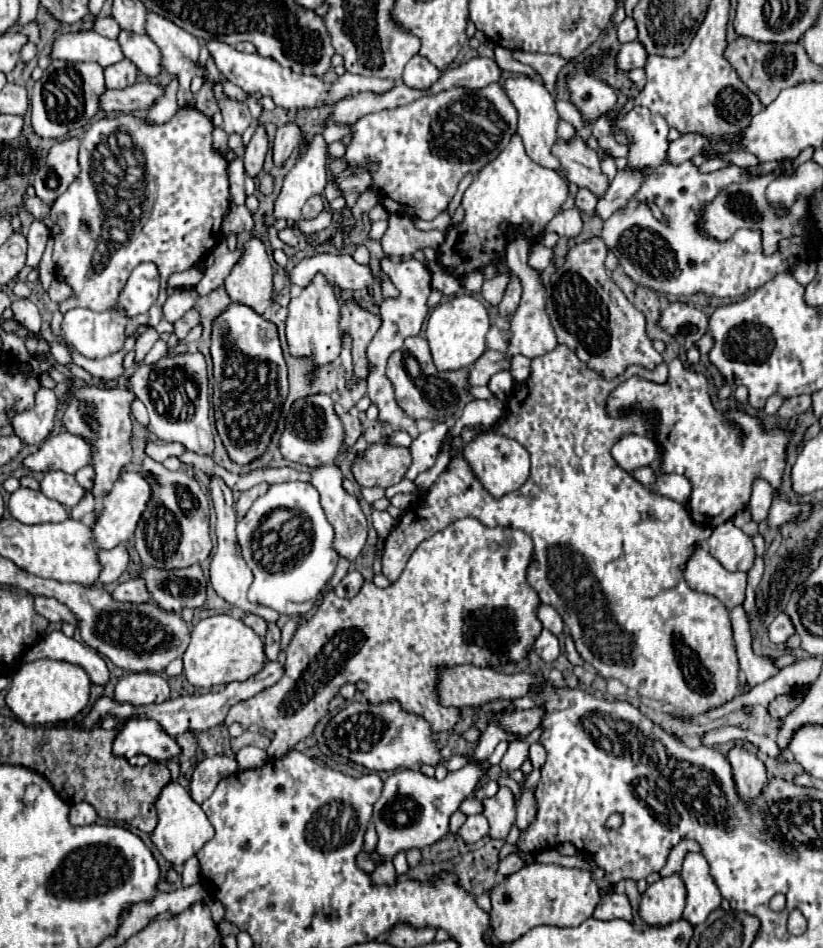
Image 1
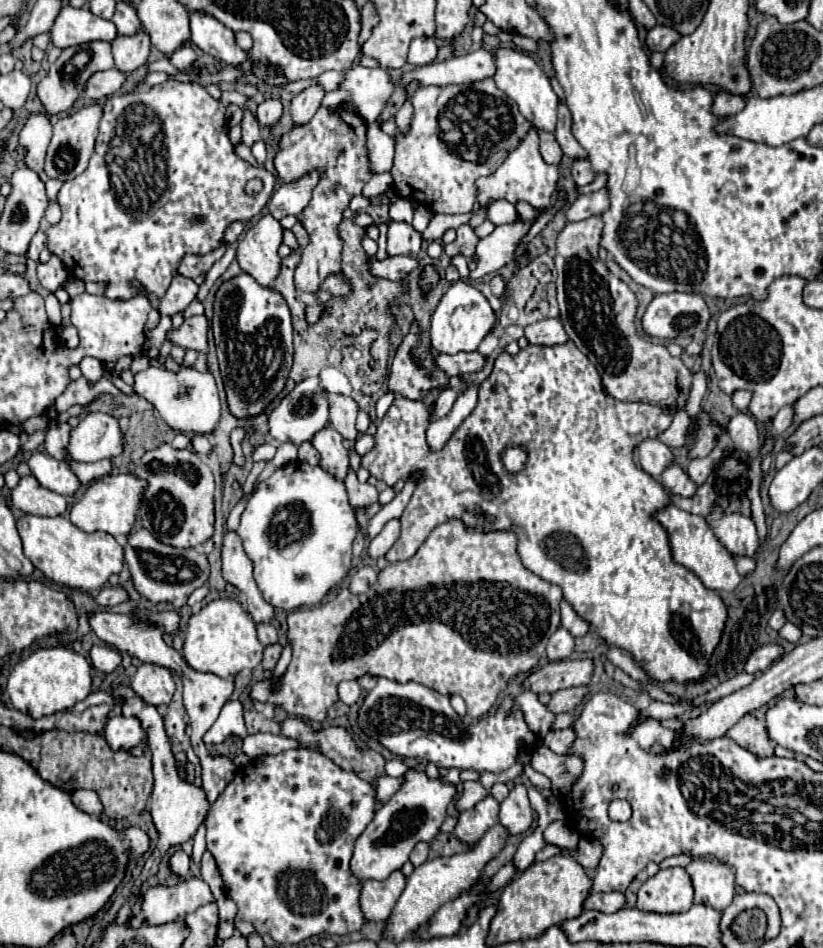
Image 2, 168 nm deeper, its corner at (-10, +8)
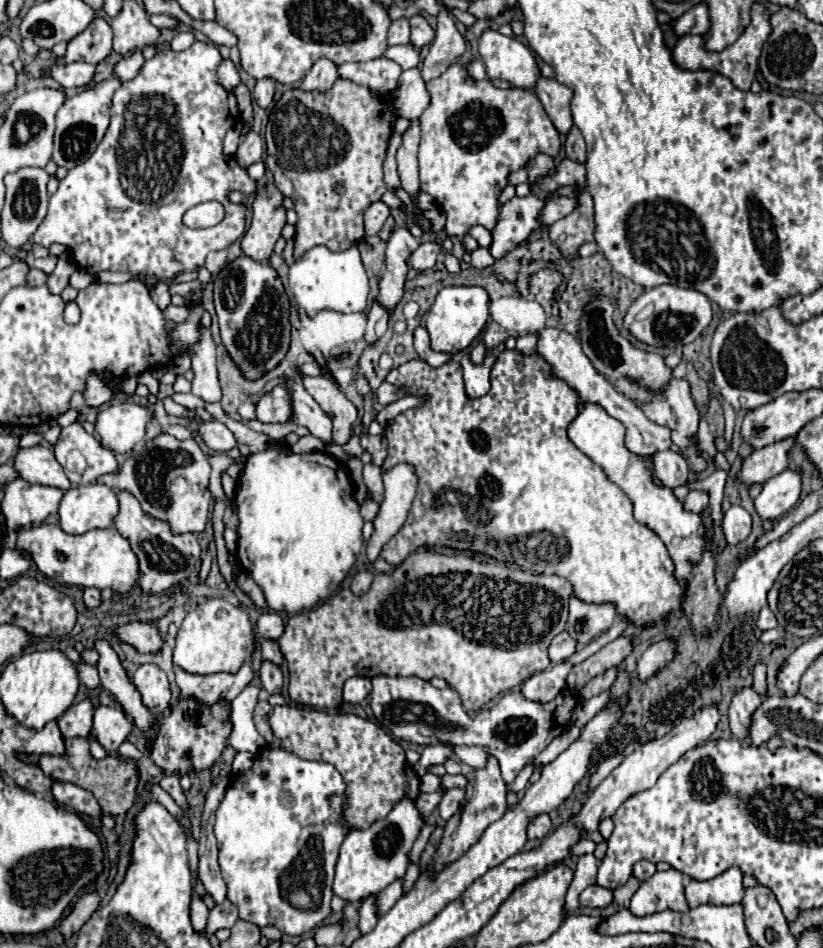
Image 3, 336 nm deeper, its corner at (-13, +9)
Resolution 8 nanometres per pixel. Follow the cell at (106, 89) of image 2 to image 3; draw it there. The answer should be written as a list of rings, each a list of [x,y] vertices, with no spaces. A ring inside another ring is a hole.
[[[76,62],[76,64],[56,64],[50,68],[50,76],[62,86],[62,88],[76,88],[76,86],[86,86],[90,84],[94,76],[94,66],[86,62]]]

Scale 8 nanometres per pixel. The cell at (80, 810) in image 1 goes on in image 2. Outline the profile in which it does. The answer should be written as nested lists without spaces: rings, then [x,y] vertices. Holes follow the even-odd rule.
[[[75,791],[71,797],[73,797],[73,803],[79,811],[85,811],[95,817],[99,817],[103,813],[103,805],[101,805],[99,795],[95,791]]]

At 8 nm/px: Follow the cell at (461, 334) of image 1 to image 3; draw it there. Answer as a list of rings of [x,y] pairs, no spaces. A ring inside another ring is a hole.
[[[446,286],[438,292],[428,316],[426,316],[426,330],[430,334],[430,346],[436,352],[456,354],[460,350],[468,350],[474,340],[482,334],[490,310],[490,298],[484,288],[480,286]]]

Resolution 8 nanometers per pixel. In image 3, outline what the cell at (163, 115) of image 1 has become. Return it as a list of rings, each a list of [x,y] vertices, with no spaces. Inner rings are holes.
[[[180,32],[172,42],[170,42],[170,46],[172,46],[172,50],[176,50],[176,52],[182,52],[182,50],[186,50],[186,48],[190,48],[192,44],[194,44],[194,34],[192,32]]]

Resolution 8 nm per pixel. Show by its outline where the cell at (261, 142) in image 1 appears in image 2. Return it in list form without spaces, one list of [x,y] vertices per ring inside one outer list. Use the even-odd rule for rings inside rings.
[[[267,99],[257,107],[257,119],[259,119],[259,125],[263,127],[277,125],[281,115],[283,115],[283,107],[279,99]]]

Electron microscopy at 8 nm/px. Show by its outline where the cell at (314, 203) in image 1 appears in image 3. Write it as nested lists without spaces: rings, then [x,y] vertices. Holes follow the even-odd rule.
[[[338,78],[328,92],[304,92],[302,88],[290,88],[272,106],[266,126],[266,166],[274,174],[274,182],[280,192],[294,202],[294,210],[298,214],[294,258],[302,258],[302,254],[316,244],[324,244],[338,252],[364,238],[362,214],[388,190],[382,180],[382,162],[386,158],[396,116],[398,112],[388,98],[382,98],[370,88],[344,78]]]

